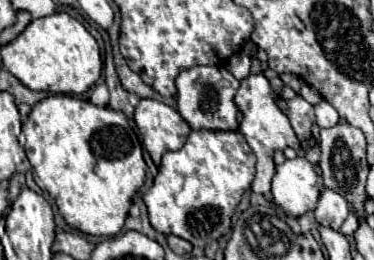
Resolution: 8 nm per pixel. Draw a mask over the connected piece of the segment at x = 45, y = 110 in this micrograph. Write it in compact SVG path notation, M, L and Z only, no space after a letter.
M49 95L33 107L22 125L18 139L33 167L37 185L51 195L67 225L97 237L113 237L121 231L131 207L131 199L145 183L147 169L141 143L137 141L127 117L121 111L113 111L111 107L97 107L71 95Z

